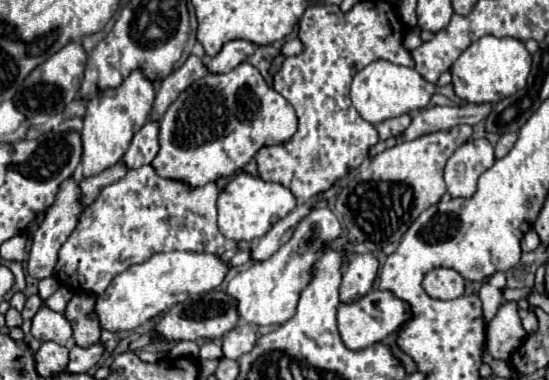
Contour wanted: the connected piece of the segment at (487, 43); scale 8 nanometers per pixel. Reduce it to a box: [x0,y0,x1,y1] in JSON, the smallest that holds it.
[450,37,530,103]

